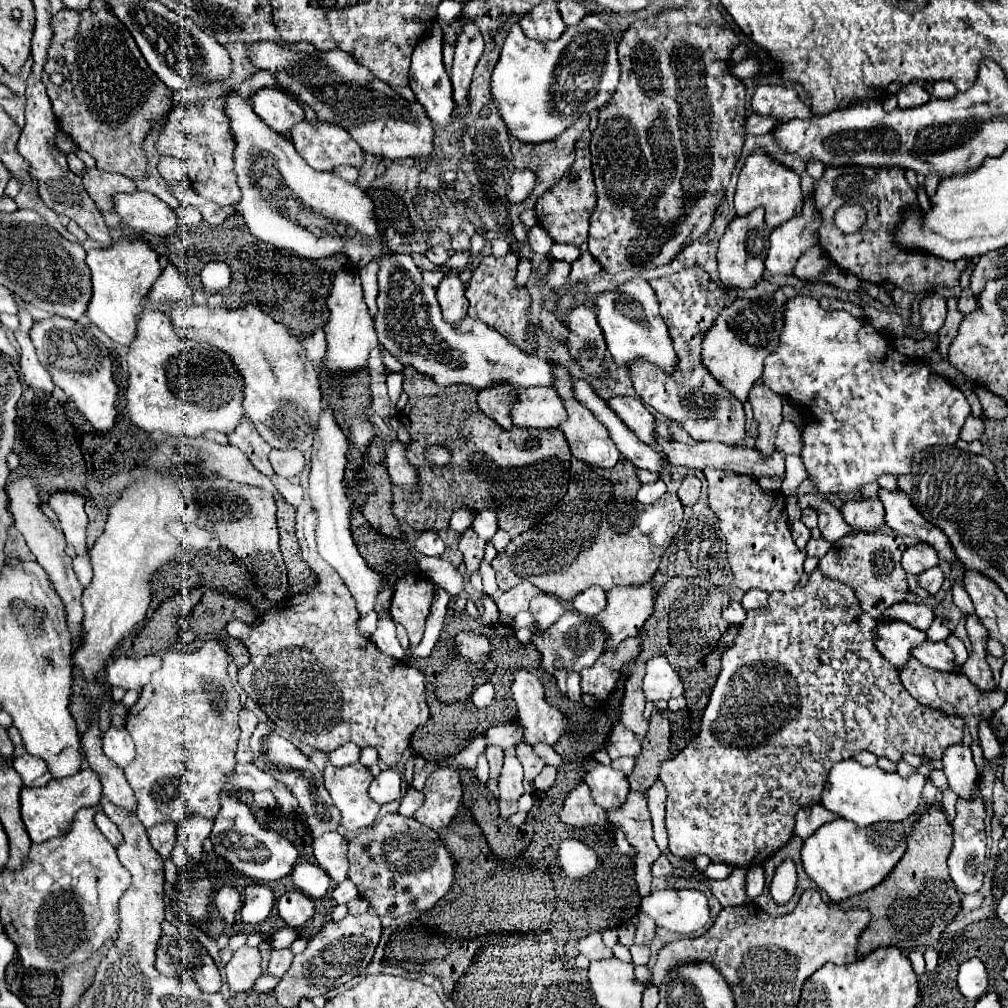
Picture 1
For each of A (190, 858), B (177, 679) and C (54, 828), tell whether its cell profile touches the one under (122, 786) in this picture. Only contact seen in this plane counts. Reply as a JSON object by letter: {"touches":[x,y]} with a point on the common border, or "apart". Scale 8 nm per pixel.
{"A":"apart","B":{"touches":[132,791]},"C":{"touches":[99,778]}}

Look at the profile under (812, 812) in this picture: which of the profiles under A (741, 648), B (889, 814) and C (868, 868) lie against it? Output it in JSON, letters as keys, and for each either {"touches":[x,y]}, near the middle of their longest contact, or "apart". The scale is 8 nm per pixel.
{"A":{"touches":[797,811]},"B":{"touches":[829,809]},"C":{"touches":[820,826]}}

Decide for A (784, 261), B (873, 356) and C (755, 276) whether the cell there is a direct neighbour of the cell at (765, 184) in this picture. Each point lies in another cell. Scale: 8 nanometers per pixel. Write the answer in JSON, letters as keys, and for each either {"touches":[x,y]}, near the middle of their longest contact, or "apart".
{"A":{"touches":[791,217]},"B":"apart","C":{"touches":[763,216]}}

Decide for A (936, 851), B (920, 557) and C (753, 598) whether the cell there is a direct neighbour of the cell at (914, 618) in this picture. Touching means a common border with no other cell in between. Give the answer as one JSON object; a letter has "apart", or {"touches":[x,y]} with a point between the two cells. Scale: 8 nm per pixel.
{"A":"apart","B":"apart","C":"apart"}

